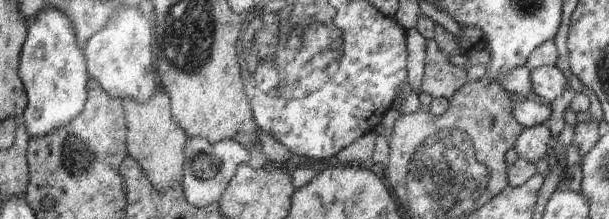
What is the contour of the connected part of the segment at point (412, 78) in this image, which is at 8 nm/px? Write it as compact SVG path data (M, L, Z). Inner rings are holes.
M415 28L406 29L407 49L407 82L412 91L421 93L420 87L424 76L426 58L426 44L424 36L421 36Z

